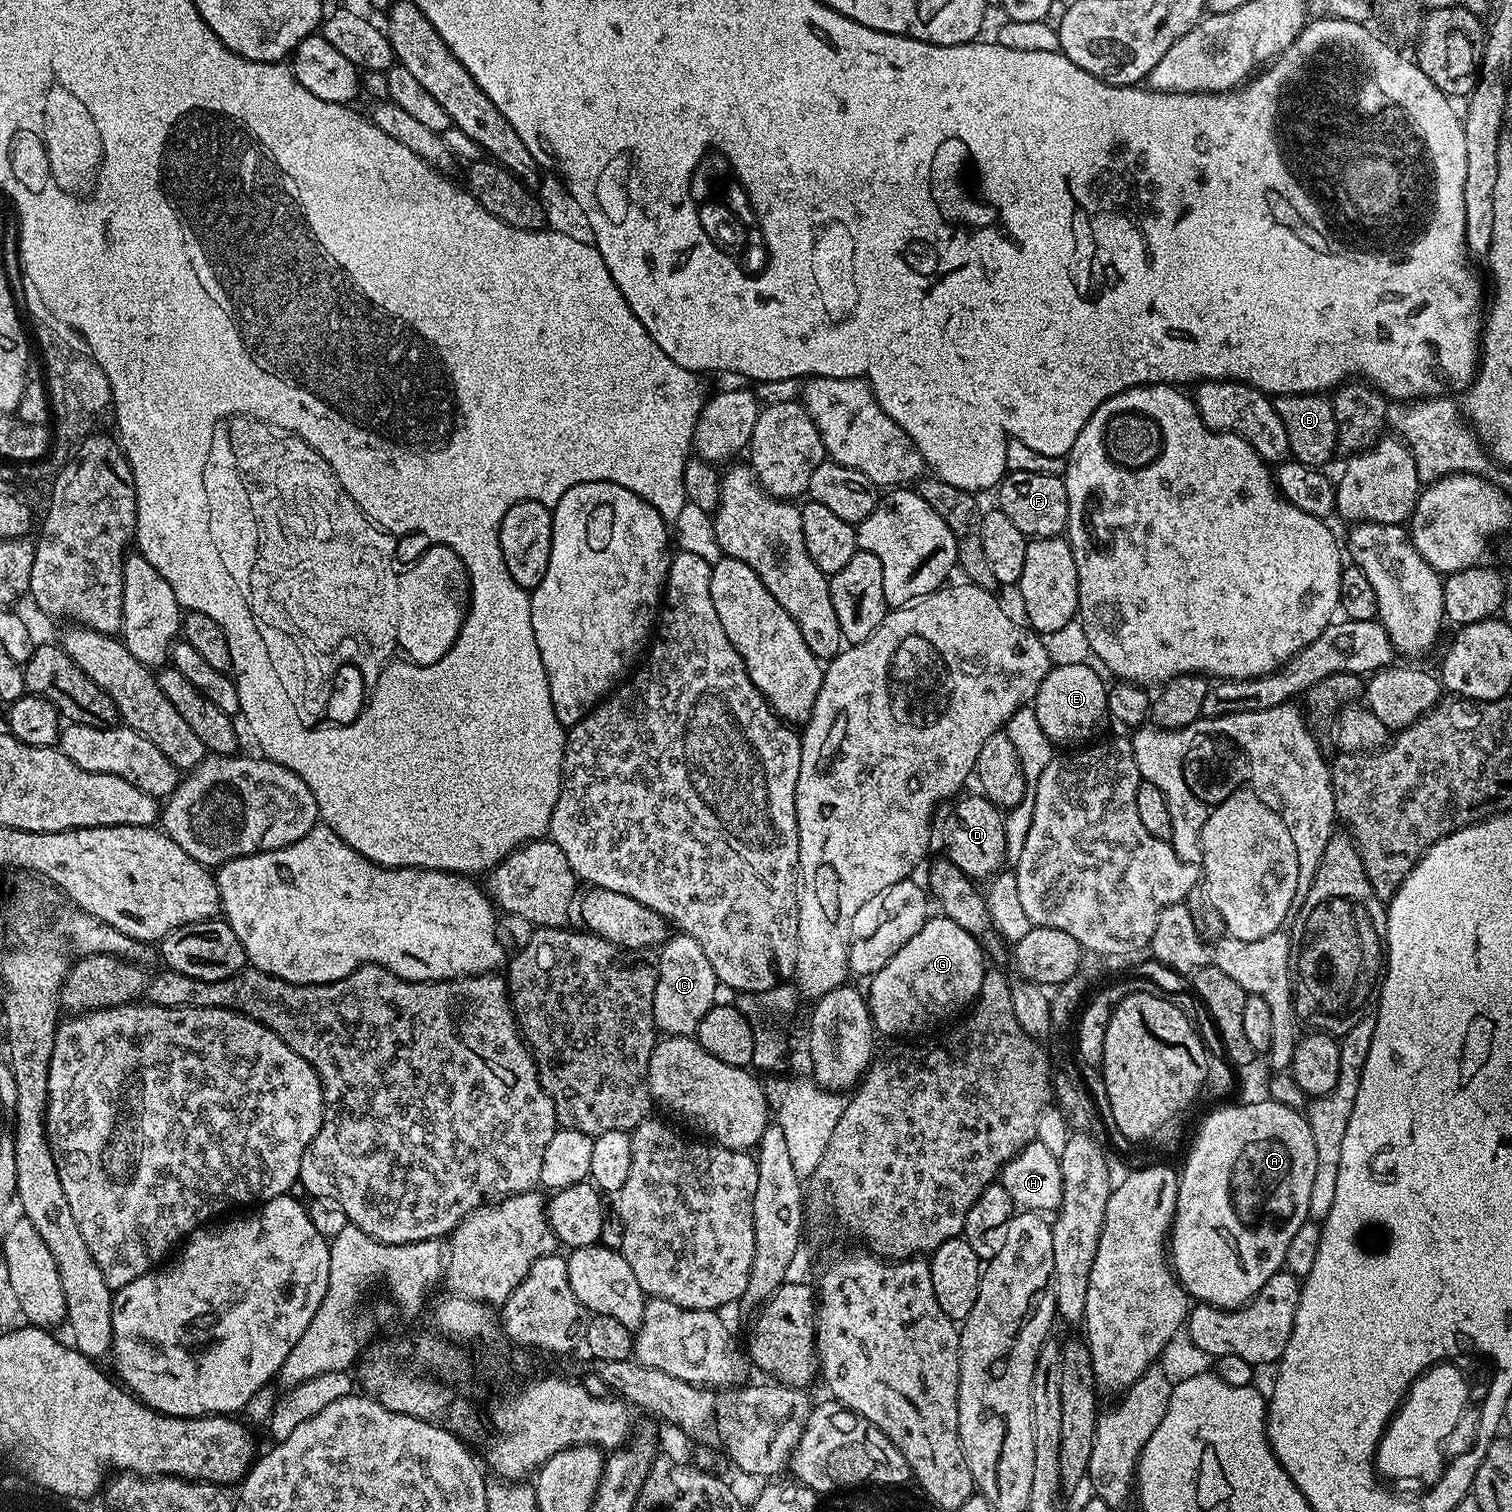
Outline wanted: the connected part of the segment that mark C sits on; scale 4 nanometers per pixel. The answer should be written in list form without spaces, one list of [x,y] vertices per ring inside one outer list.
[[[676,934],[659,949],[656,989],[654,990],[654,1022],[665,1037],[692,1036],[698,1022],[717,1003],[716,976],[718,970],[710,966],[710,958],[702,954],[702,946],[693,936]]]

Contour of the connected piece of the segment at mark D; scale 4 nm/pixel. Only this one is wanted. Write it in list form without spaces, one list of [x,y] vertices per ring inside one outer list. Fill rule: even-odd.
[[[982,794],[968,796],[965,800],[957,799],[951,805],[952,813],[948,816],[948,825],[944,828],[944,848],[947,859],[952,861],[958,870],[962,870],[973,881],[987,881],[996,876],[1005,867],[1007,858],[1006,834],[1001,809]]]

